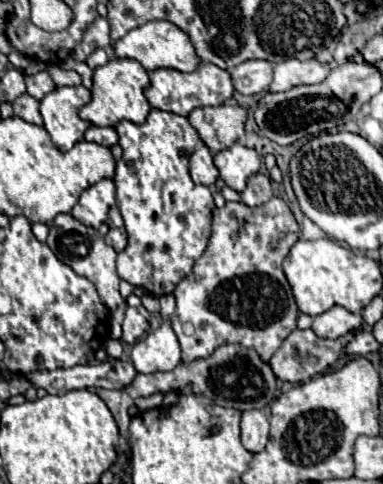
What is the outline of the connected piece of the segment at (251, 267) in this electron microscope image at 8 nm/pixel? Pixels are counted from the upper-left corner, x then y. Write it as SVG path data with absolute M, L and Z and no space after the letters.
M272 198L268 204L262 204L258 208L248 208L242 202L226 202L224 208L218 208L214 212L212 236L204 256L200 256L200 260L194 264L192 274L186 276L174 290L176 312L172 316L172 330L176 332L176 338L180 342L184 364L210 356L222 344L240 344L254 348L264 362L270 362L272 354L280 348L284 338L296 328L298 306L282 272L282 262L296 240L296 218L288 204L280 198Z

